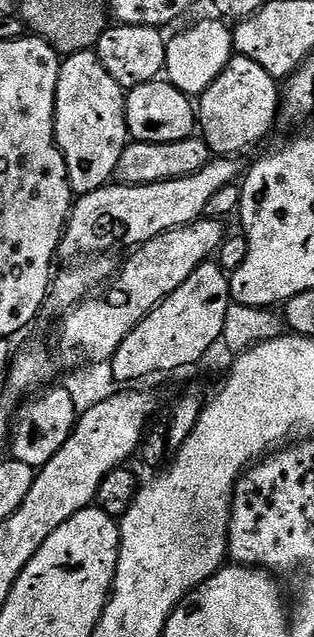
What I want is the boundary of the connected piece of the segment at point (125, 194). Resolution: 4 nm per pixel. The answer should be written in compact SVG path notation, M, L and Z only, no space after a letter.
M214 158L205 164L198 172L187 176L181 176L175 180L161 180L155 184L124 184L111 182L105 188L92 190L86 196L77 197L73 201L70 218L66 222L66 233L58 247L57 259L62 262L78 262L83 258L93 258L99 254L113 253L113 248L126 248L133 250L139 244L148 242L160 234L164 234L173 228L179 228L185 224L191 224L194 220L201 220L206 216L206 207L219 190L233 185L239 179L239 161L234 158Z

